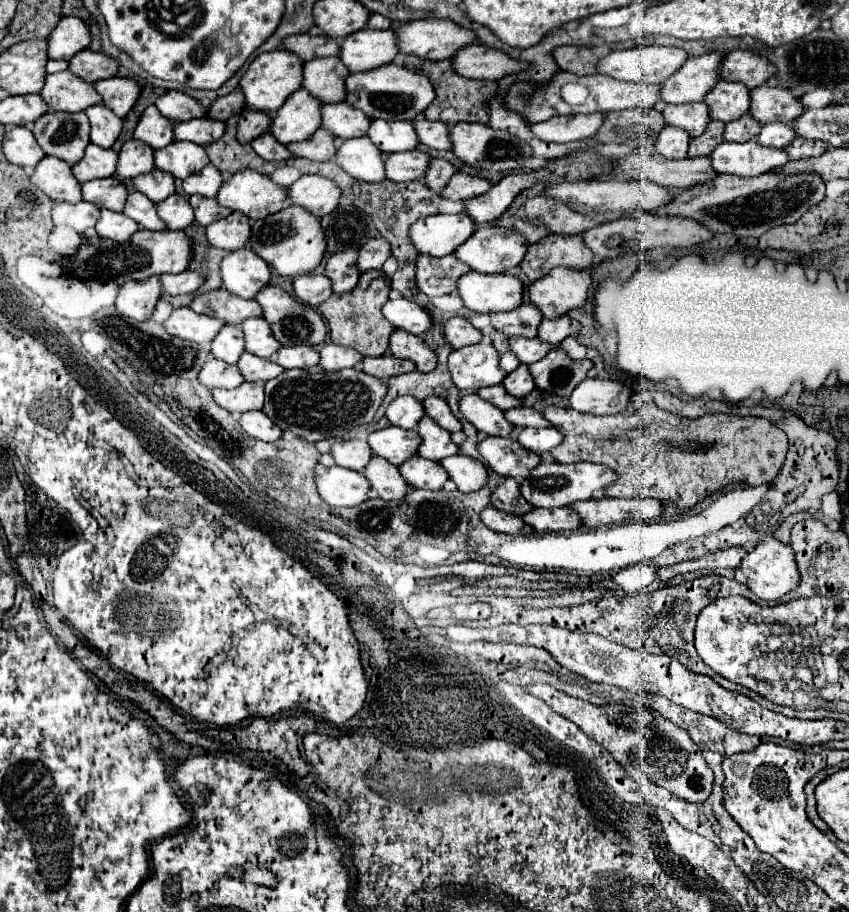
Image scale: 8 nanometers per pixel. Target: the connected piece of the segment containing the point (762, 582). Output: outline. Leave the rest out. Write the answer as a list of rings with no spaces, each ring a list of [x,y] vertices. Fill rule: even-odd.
[[[766,537],[764,541],[760,541],[740,563],[740,571],[746,577],[746,585],[750,589],[754,589],[754,593],[760,599],[772,601],[772,599],[780,599],[786,593],[790,593],[794,587],[798,587],[798,569],[796,569],[796,559],[794,559],[794,551],[780,543],[774,537]]]

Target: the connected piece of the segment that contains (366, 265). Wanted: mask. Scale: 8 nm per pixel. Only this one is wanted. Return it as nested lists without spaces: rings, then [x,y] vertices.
[[[382,237],[368,239],[358,251],[356,267],[360,273],[366,273],[370,269],[380,269],[388,257],[390,257],[390,245],[386,239],[382,239]]]

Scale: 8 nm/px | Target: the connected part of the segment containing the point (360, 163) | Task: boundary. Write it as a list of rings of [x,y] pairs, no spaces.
[[[366,137],[346,139],[338,145],[334,161],[338,167],[342,167],[350,177],[366,183],[378,183],[384,175],[384,159],[378,147],[370,143]]]

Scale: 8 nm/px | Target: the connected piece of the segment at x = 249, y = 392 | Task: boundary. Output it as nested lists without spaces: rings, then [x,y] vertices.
[[[242,383],[240,387],[226,391],[226,389],[212,389],[214,401],[230,411],[230,413],[244,413],[252,409],[260,409],[264,401],[264,383]]]

